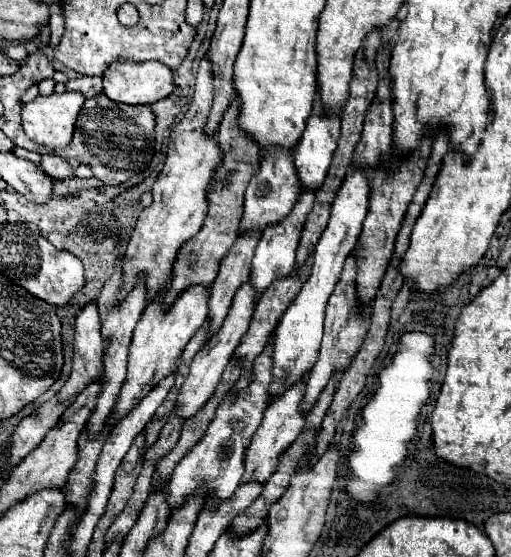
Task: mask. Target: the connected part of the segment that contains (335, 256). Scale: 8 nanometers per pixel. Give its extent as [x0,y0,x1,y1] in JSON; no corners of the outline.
[268,168,368,398]

